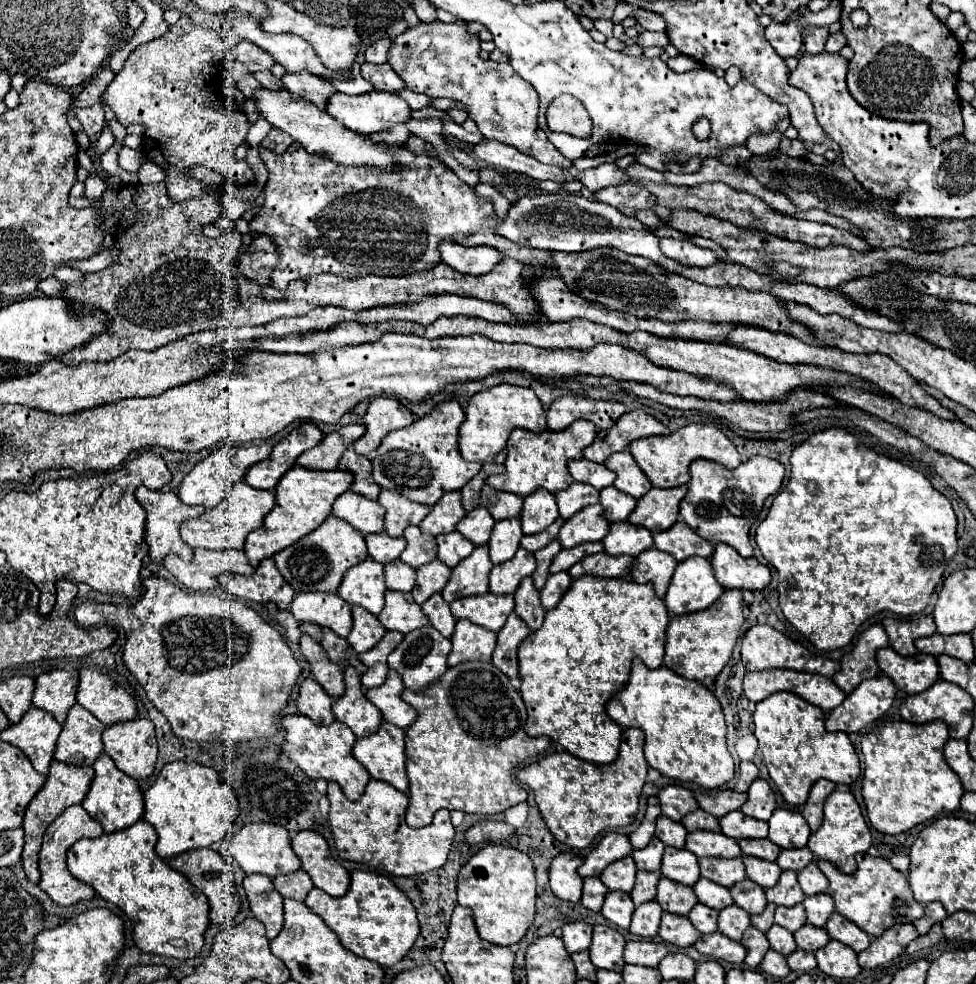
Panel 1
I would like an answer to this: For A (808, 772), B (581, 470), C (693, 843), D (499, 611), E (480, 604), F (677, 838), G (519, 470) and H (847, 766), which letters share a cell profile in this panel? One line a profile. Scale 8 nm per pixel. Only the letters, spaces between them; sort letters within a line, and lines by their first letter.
A H
B
C
D E
F
G

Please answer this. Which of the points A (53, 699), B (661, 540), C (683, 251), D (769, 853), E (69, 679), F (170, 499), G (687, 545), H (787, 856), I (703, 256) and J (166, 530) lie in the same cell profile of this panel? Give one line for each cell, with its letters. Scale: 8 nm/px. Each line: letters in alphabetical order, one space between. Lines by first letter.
A E
B G
C I
D
F J
H

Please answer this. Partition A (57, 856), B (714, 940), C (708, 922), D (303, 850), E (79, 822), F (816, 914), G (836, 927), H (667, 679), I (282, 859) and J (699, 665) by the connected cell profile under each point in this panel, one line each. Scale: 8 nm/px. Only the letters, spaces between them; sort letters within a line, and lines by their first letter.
A E
B
C
D
F
G
H
I
J

